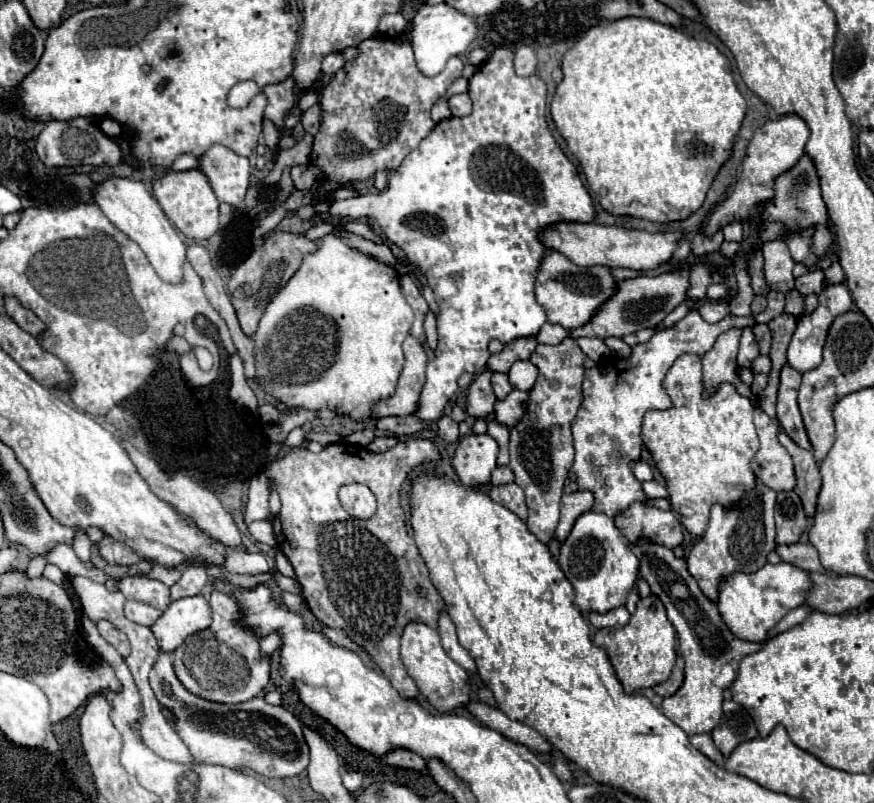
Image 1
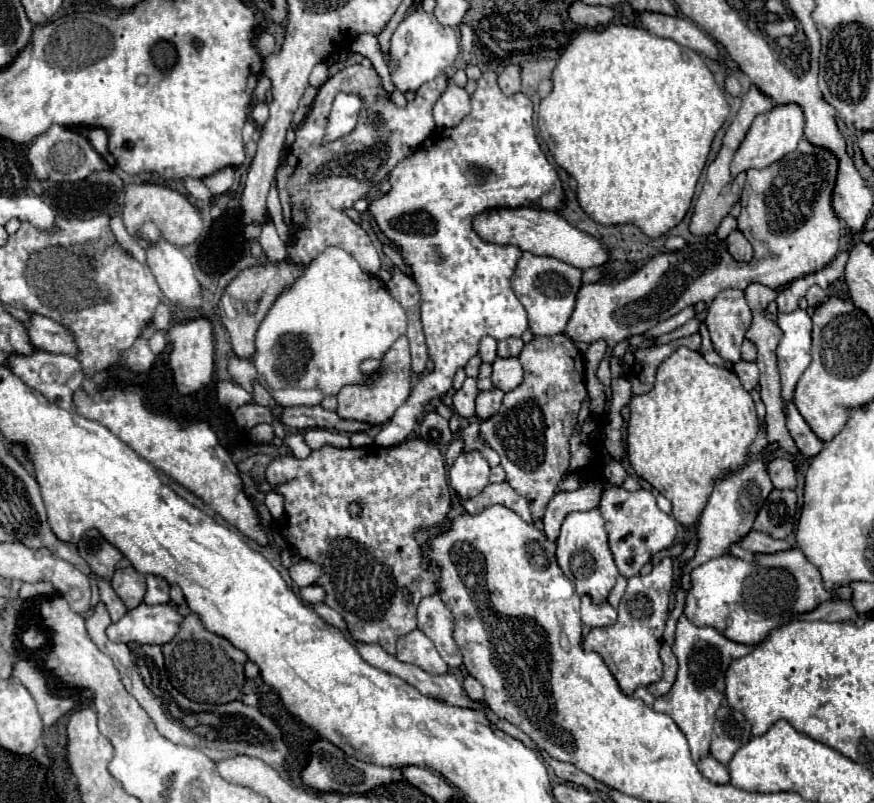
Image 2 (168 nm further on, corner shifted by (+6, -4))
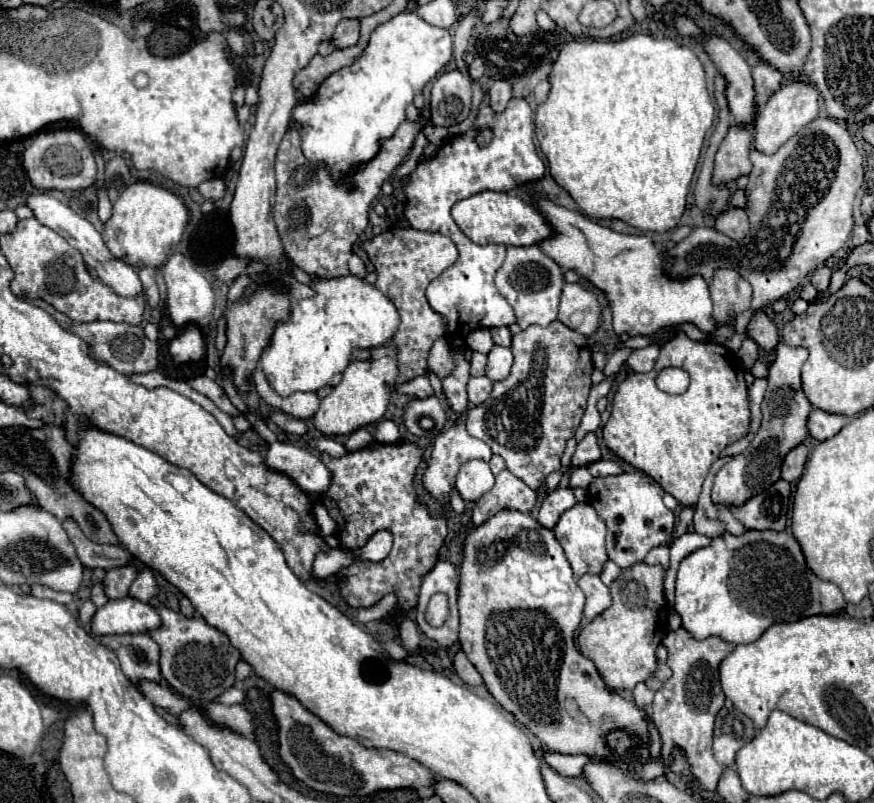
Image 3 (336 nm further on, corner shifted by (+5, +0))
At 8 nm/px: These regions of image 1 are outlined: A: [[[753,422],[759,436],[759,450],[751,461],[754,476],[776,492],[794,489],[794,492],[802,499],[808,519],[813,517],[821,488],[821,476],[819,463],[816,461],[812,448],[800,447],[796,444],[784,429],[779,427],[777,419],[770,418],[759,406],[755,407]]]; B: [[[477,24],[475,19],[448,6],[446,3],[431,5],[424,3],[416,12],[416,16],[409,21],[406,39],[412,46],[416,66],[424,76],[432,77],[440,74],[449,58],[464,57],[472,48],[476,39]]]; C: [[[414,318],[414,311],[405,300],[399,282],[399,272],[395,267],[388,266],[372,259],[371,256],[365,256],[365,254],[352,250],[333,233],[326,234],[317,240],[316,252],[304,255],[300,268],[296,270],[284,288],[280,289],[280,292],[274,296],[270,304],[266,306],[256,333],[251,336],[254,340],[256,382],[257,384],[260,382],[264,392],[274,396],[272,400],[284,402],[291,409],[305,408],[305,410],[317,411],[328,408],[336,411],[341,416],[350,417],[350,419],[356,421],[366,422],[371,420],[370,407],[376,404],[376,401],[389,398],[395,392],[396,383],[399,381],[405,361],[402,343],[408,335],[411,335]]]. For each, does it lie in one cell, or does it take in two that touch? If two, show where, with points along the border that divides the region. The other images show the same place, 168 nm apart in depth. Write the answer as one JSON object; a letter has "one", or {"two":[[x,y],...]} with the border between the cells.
{"A":{"two":[[779,427],[776,435],[779,443],[791,458],[796,481],[794,488]]},"B":"one","C":"one"}

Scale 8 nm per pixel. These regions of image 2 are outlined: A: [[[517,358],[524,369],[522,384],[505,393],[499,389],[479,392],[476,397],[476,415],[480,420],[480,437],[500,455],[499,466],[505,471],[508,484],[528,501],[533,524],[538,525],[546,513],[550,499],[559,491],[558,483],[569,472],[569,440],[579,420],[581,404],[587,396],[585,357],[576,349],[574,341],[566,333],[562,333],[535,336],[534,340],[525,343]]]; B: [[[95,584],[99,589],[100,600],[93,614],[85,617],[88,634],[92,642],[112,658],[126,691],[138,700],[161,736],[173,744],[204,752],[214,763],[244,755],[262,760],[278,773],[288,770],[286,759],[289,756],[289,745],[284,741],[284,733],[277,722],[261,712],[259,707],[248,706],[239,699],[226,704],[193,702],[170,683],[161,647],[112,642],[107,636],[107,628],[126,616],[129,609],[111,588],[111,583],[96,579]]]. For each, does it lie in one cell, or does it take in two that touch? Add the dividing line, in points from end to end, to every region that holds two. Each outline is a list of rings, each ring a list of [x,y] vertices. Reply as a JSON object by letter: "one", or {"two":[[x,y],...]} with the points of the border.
{"A":{"two":[[505,393],[498,410],[490,417],[480,421]]},"B":{"two":[[101,598],[107,611],[112,623]]}}

